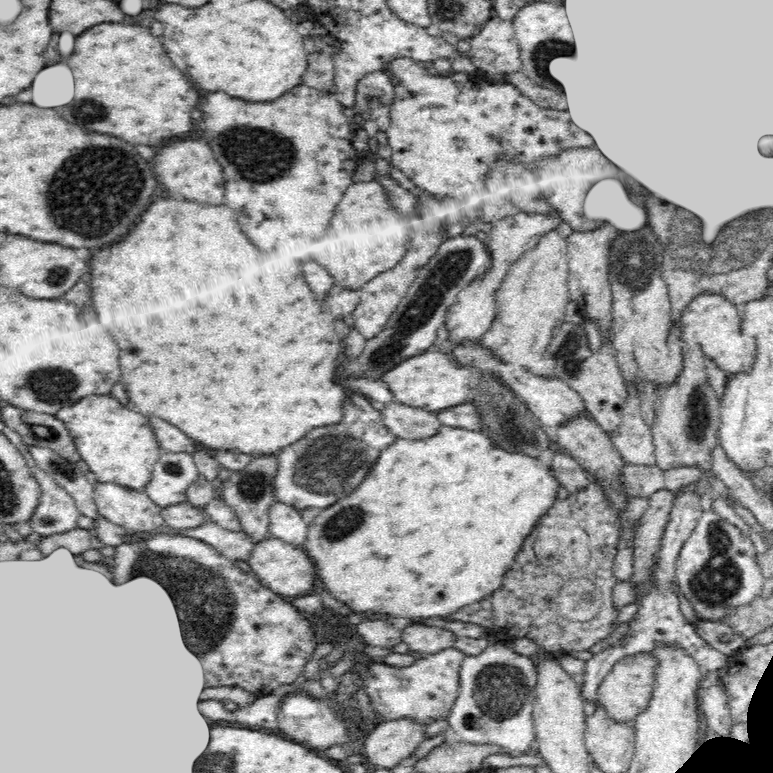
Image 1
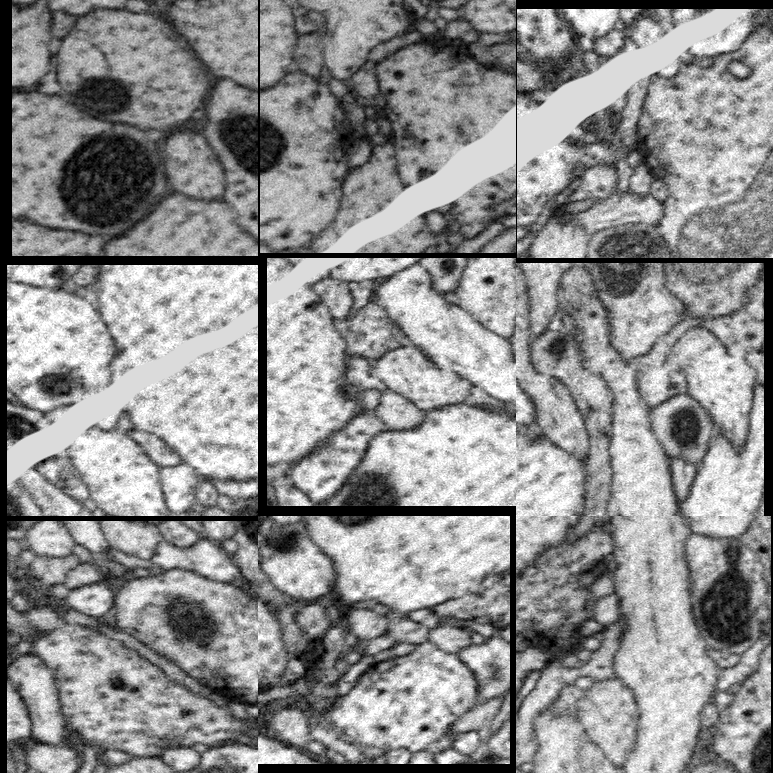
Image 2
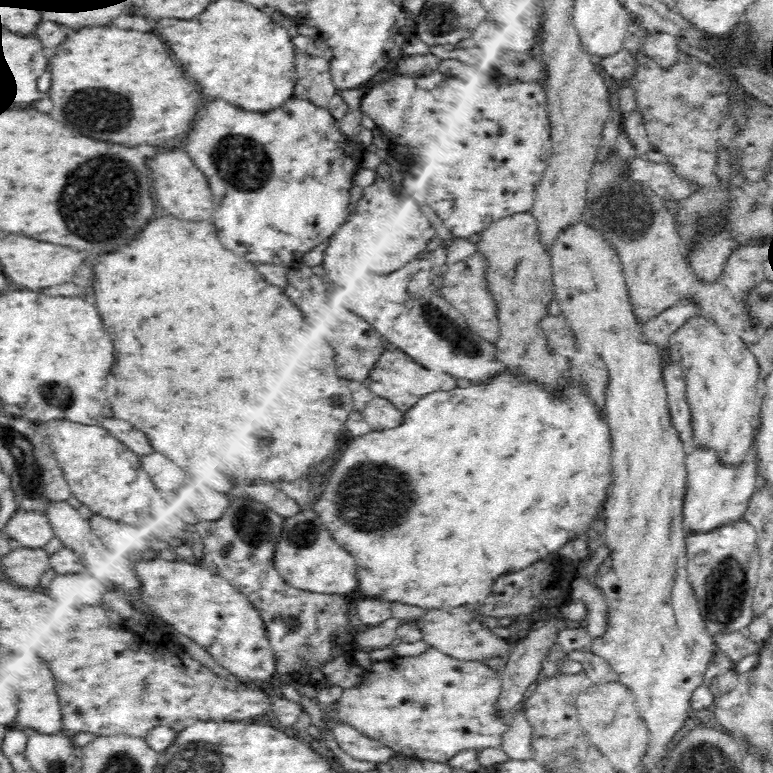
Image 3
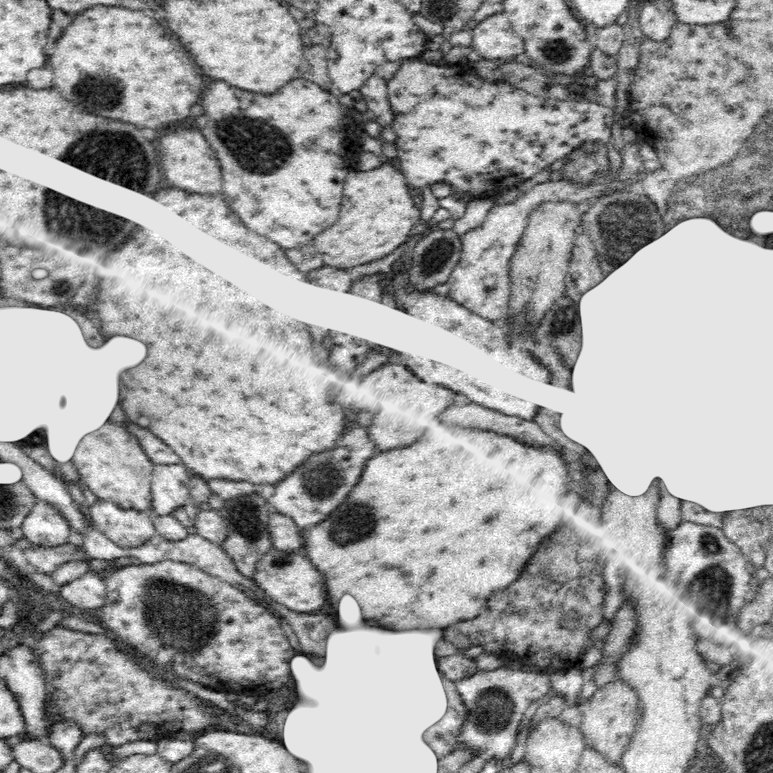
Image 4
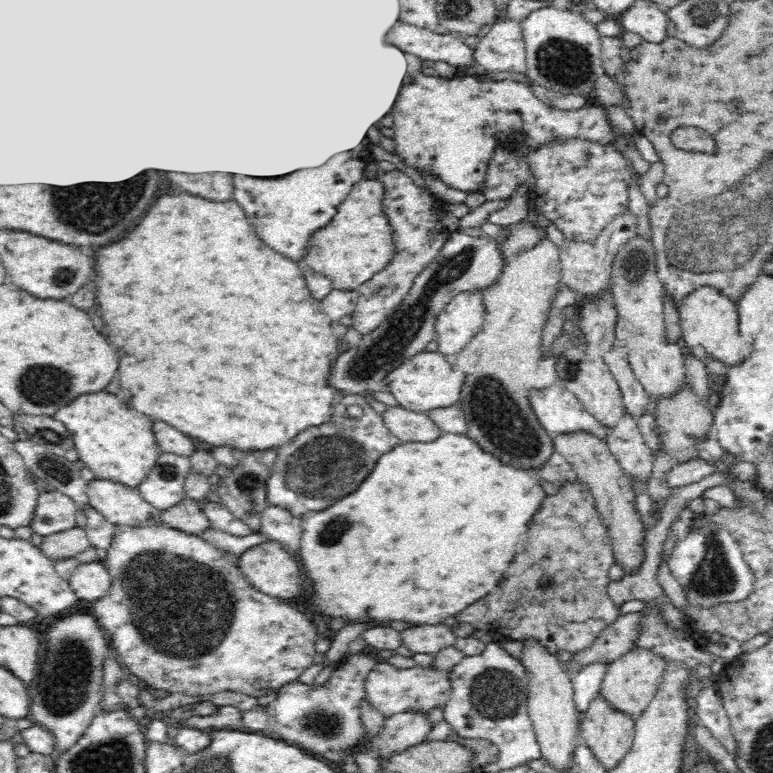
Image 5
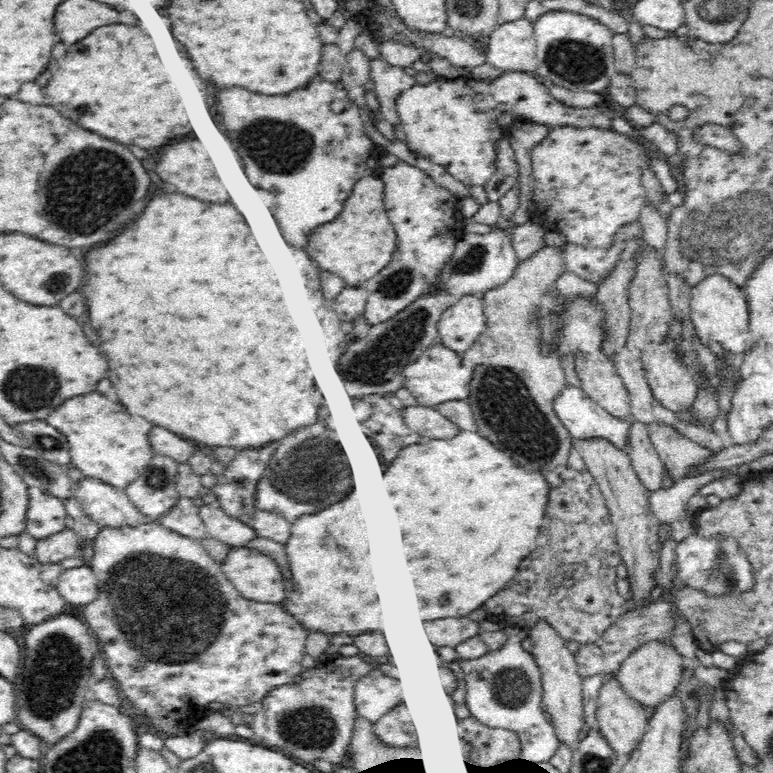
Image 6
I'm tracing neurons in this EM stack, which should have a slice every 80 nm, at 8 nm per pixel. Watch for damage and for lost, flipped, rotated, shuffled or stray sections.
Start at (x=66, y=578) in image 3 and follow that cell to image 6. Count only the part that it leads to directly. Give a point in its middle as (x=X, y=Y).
(x=78, y=586)

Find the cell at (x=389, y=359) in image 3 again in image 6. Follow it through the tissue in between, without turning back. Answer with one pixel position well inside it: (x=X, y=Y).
(x=439, y=376)

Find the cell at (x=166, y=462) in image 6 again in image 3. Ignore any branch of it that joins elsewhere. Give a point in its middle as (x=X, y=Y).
(x=165, y=476)

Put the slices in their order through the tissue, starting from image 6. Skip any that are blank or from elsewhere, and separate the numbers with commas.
6, 5, 1, 4, 2, 3

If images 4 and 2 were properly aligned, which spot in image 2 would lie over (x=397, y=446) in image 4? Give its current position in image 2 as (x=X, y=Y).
(x=407, y=430)

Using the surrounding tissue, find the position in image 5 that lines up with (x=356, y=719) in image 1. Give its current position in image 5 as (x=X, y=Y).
(x=351, y=720)

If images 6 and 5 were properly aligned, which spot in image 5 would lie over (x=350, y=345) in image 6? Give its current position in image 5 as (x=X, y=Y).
(x=341, y=349)

